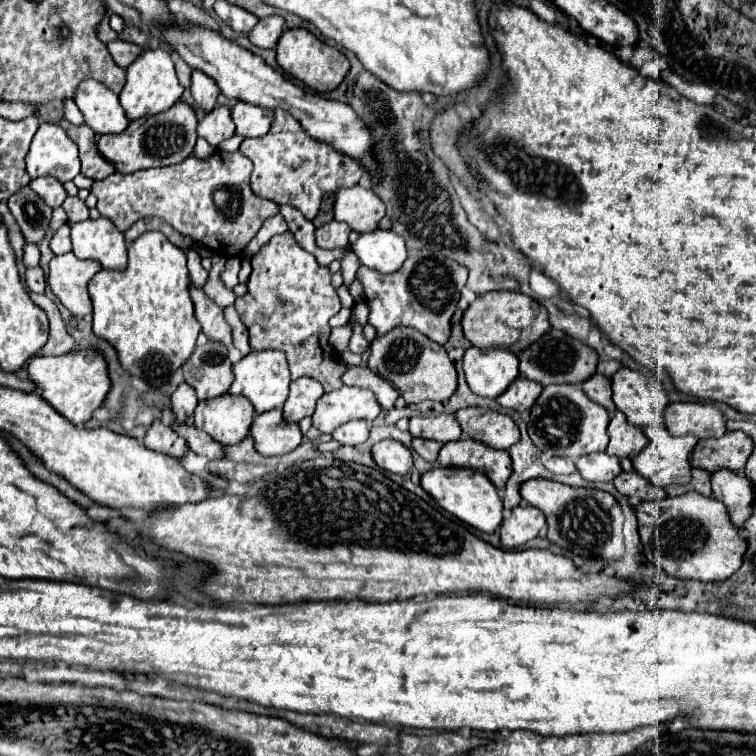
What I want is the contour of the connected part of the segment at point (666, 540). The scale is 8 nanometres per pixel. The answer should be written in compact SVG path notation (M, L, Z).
M688 493L668 497L664 501L646 501L636 507L636 517L644 555L650 563L654 559L682 557L682 573L668 573L670 577L696 579L704 583L724 581L742 565L742 557L748 547L746 539L740 537L728 517L728 511L714 497Z

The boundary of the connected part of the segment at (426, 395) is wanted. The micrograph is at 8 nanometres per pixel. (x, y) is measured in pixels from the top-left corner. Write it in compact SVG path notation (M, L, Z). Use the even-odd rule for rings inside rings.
M396 327L390 333L376 337L370 345L368 367L390 381L408 405L422 401L446 401L456 391L456 369L446 349L410 327Z

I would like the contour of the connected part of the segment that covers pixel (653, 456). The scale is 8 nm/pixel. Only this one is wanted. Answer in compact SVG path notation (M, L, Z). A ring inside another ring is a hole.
M662 425L646 427L644 433L650 439L650 443L632 459L634 469L656 487L666 487L670 483L688 483L690 481L690 469L692 469L688 463L688 455L694 449L694 445L698 443L698 437L694 437L694 435L674 437Z

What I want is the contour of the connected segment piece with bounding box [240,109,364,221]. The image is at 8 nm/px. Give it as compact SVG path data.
M274 109L272 129L264 137L244 139L240 151L254 163L252 191L262 199L298 209L308 221L318 215L324 193L354 187L364 175L364 169L354 159L340 155L328 143L312 139L302 125L282 109Z

